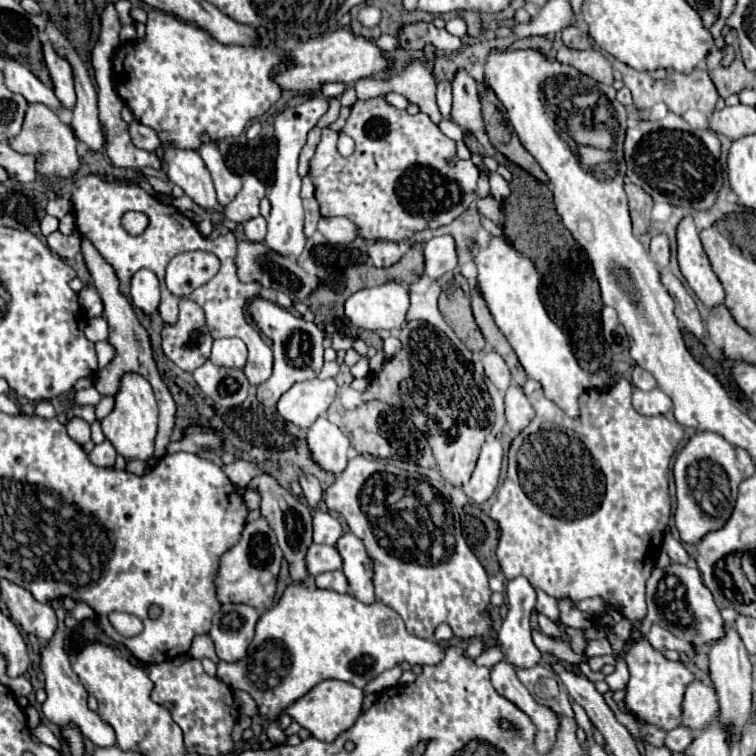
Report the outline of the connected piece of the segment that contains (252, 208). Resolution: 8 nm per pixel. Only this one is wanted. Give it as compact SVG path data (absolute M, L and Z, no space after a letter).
M245 174L241 192L235 196L235 200L231 204L227 204L223 208L225 218L229 218L237 224L257 218L259 216L259 202L263 196L265 196L265 186L253 174Z

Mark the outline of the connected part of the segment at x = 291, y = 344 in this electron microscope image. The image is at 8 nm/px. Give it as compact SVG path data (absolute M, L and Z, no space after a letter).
M253 300L249 304L249 316L253 322L261 328L261 332L271 338L271 350L273 350L273 374L267 382L257 386L257 400L263 406L275 406L283 392L287 392L295 382L317 378L323 366L323 332L303 318L293 316L289 310L267 302L267 300Z

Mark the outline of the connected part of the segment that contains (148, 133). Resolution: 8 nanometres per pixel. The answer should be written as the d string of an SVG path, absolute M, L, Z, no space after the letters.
M133 122L129 126L129 130L131 130L131 140L133 140L133 144L137 148L153 152L153 150L157 150L161 146L161 140L159 140L159 136L157 136L157 132L153 128L143 126L141 122Z

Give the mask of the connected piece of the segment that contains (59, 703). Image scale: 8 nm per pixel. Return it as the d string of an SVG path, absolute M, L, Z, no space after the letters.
M59 608L57 616L59 616L59 630L55 632L53 640L49 642L47 648L41 650L41 668L45 674L45 692L47 692L47 700L43 702L43 718L57 724L57 726L67 726L67 724L75 724L79 728L79 732L89 738L95 746L107 748L115 744L115 732L111 728L111 724L103 722L101 716L93 710L87 708L87 690L83 688L83 684L79 682L79 678L75 676L75 672L71 670L71 662L69 656L63 648L63 640L65 640L65 632L63 632L63 618L65 618L67 610Z

